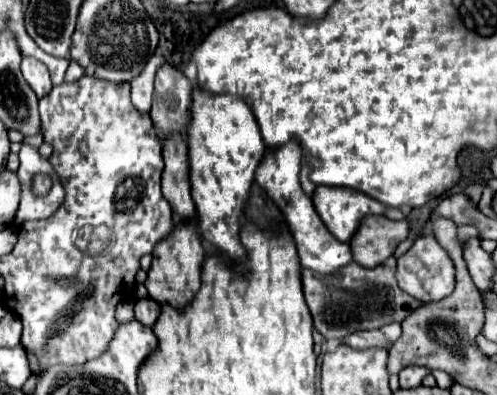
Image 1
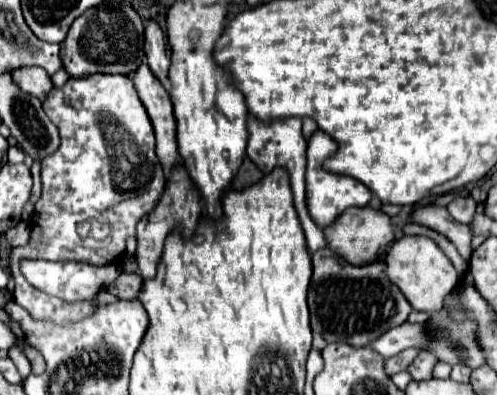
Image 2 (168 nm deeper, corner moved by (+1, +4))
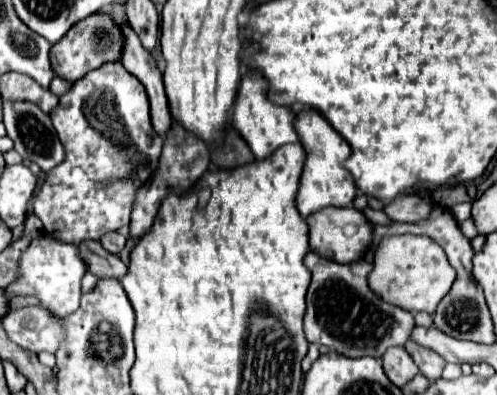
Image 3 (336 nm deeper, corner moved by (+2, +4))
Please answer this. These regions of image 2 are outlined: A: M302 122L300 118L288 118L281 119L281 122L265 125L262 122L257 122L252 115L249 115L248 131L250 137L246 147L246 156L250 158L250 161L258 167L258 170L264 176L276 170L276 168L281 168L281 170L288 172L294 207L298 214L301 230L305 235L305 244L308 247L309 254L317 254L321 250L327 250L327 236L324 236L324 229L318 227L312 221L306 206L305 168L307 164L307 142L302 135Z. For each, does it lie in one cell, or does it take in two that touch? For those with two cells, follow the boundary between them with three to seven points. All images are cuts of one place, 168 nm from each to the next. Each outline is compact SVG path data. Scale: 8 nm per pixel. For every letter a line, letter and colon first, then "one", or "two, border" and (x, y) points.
A: one

